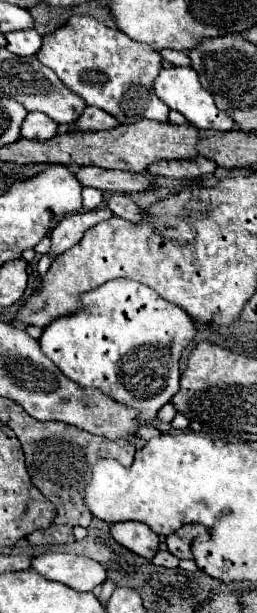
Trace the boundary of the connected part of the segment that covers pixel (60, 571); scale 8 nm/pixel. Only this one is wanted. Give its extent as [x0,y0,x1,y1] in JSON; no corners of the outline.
[32,553,106,591]

